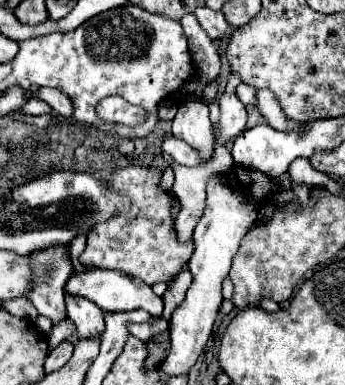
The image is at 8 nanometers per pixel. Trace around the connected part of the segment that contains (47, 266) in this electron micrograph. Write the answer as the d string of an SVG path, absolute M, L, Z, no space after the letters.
M57 245L31 253L31 269L33 277L37 277L37 283L33 283L27 299L55 325L61 321L65 309L63 285L75 271L69 247Z

